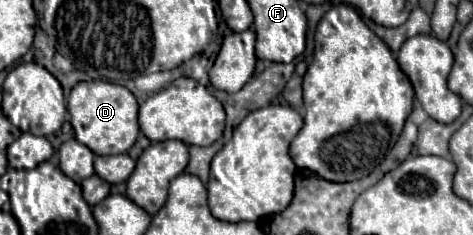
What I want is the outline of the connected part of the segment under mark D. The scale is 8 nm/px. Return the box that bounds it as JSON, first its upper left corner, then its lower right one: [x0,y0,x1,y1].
[68,81,140,155]

